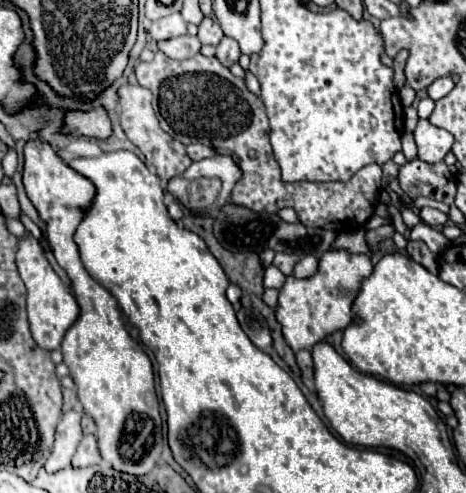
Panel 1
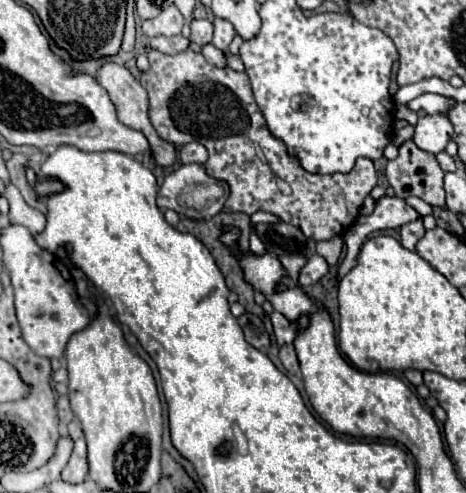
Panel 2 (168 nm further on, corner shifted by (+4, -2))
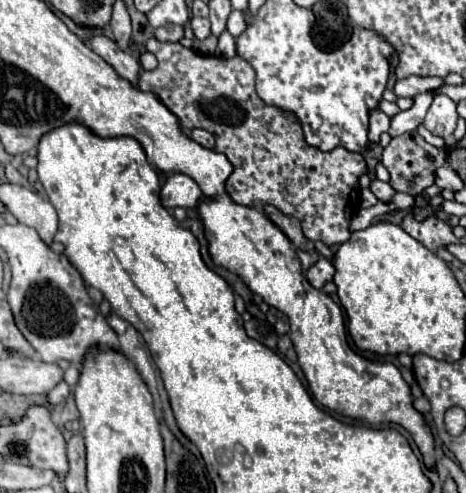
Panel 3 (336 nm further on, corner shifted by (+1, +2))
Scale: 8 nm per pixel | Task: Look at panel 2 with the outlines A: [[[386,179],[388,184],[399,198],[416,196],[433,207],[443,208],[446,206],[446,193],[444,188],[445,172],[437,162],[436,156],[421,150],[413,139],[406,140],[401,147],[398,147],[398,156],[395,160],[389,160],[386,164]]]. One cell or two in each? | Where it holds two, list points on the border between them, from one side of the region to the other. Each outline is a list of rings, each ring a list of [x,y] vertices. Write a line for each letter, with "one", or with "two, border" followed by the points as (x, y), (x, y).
A: one

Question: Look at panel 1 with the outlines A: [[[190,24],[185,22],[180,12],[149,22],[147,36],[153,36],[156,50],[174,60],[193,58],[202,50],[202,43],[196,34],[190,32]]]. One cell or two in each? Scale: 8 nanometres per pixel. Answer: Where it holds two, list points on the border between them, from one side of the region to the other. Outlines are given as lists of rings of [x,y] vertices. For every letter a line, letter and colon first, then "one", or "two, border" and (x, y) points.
A: two, border (189, 32), (171, 37), (154, 42)

